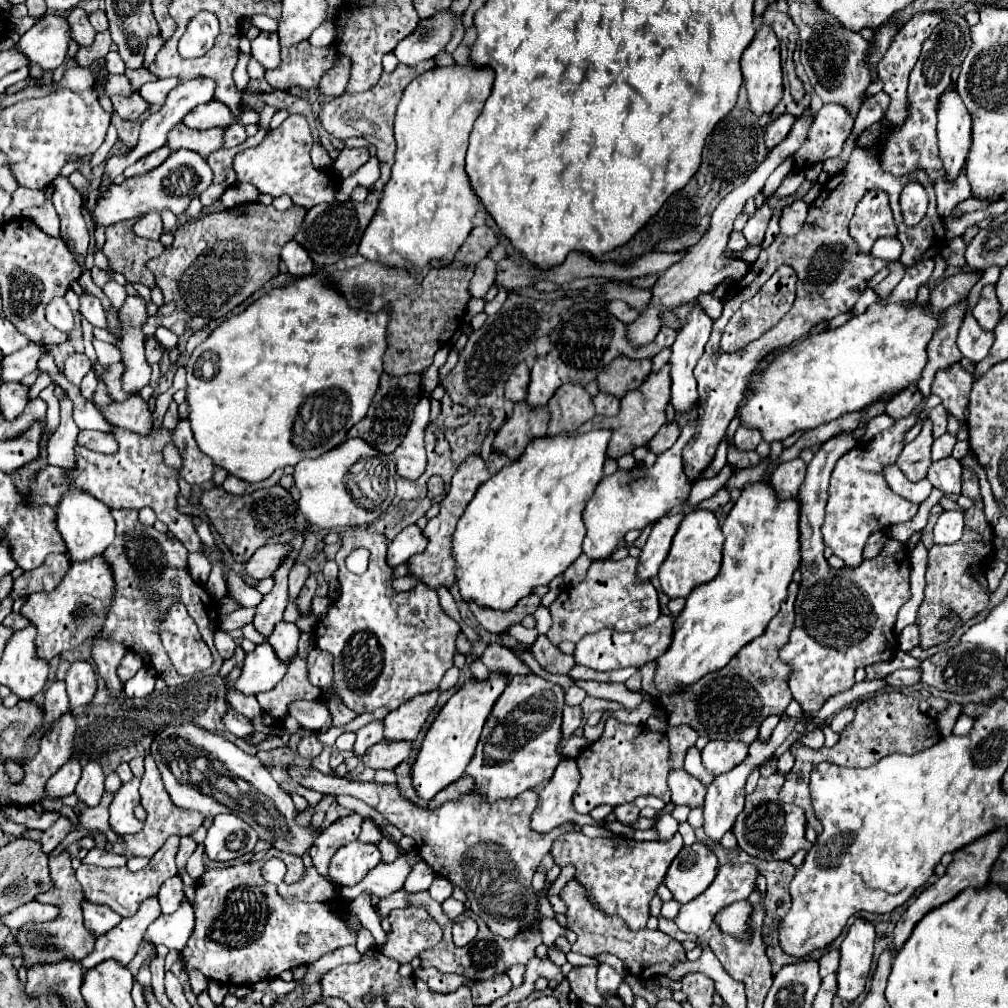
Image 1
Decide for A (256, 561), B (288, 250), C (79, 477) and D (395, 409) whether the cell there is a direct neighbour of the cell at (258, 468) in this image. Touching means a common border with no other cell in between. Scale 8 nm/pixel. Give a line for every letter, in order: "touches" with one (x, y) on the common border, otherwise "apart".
A: apart
B: touches (307, 275)
C: touches (198, 444)
D: touches (368, 407)

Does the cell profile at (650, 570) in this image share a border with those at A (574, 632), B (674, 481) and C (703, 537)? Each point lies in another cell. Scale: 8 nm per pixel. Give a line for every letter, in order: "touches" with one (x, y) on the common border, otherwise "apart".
A: touches (637, 571)
B: touches (659, 519)
C: touches (670, 545)

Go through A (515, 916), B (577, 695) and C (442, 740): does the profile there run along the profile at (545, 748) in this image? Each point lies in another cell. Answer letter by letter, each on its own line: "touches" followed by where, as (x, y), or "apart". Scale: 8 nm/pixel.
A: touches (499, 799)
B: touches (563, 698)
C: touches (483, 725)

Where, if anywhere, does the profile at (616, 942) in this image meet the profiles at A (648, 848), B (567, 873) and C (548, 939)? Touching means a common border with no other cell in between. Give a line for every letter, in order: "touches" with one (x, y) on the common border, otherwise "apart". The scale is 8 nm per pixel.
A: touches (605, 911)
B: touches (564, 885)
C: touches (574, 935)

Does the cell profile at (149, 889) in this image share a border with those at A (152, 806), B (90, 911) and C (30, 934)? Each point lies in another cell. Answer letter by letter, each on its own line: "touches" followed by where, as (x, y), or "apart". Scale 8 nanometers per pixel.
A: touches (164, 842)
B: touches (104, 905)
C: touches (79, 885)

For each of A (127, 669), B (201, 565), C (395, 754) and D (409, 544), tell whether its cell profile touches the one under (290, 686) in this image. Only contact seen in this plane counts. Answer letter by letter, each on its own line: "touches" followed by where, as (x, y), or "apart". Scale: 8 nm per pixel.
A: apart
B: apart
C: apart
D: apart

